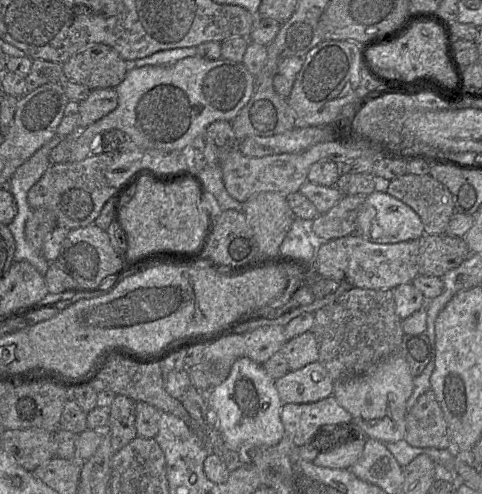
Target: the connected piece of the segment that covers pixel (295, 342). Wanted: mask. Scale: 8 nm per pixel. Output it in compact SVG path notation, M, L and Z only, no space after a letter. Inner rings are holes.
M310 331L287 340L280 351L284 354L290 371L301 369L319 358L318 343Z

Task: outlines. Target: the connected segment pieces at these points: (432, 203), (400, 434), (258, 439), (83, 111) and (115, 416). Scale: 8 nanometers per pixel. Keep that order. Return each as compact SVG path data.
M406 173L390 181L387 193L411 207L420 217L424 234L442 235L455 213L453 197L430 174Z
M400 351L375 365L363 375L334 381L333 396L352 415L357 425L368 438L389 443L403 440L406 434L407 401L414 388L414 377Z
M242 357L233 363L227 379L207 393L208 405L217 416L217 430L223 441L232 451L245 451L246 459L253 448L275 446L285 436L280 418L283 404L274 382L262 365Z
M113 88L92 90L89 96L79 103L78 131L86 128L112 112L118 104L118 96Z
M116 395L109 407L108 429L113 453L131 442L136 436L136 402L124 395Z

